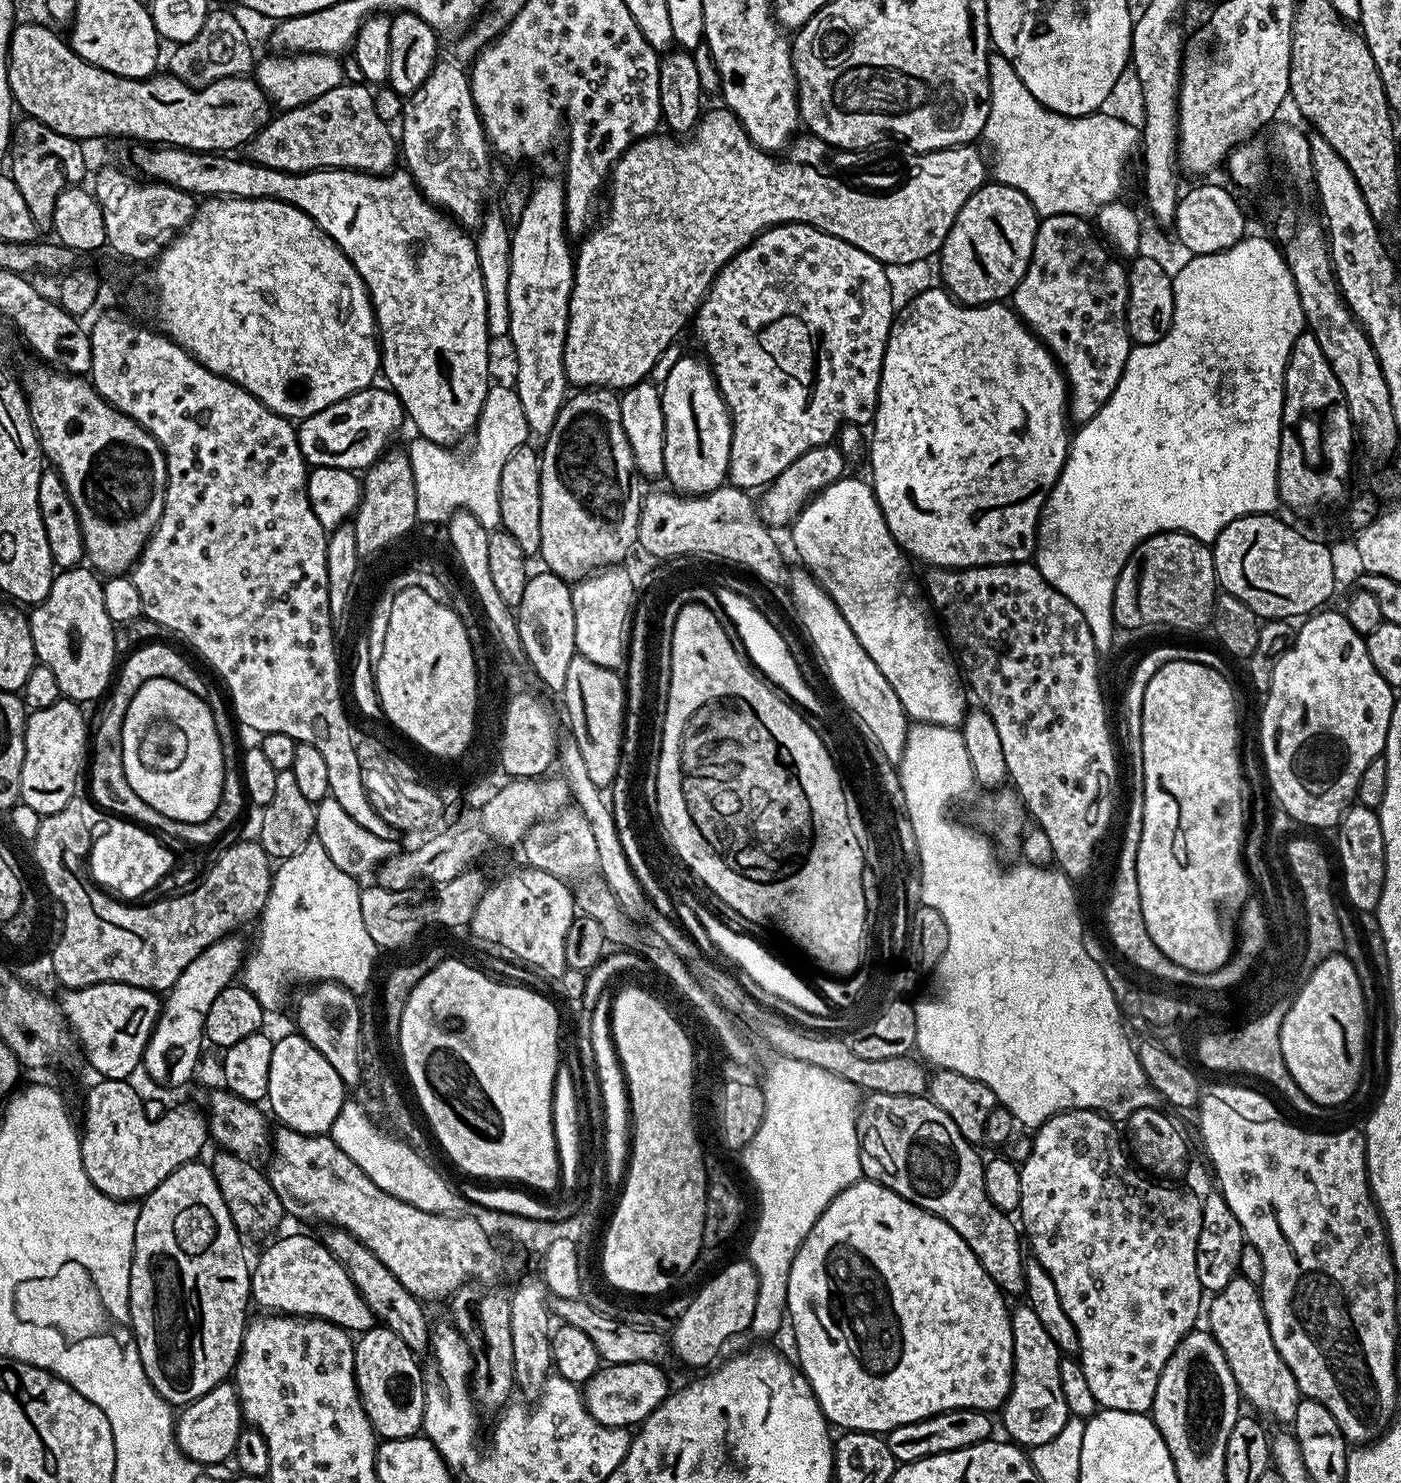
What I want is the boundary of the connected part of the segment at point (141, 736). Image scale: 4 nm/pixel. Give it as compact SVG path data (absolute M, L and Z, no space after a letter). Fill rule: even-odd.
M154 678L134 694L130 701L130 710L126 710L126 718L122 722L122 762L126 766L126 782L130 782L130 790L146 802L146 806L154 806L158 814L166 814L168 820L177 820L183 824L193 824L194 822L206 822L214 814L214 810L220 801L222 786L224 785L224 759L222 758L222 746L218 738L218 730L214 726L214 714L210 706L198 694L186 690L186 686L178 686L178 682L170 682L166 678Z

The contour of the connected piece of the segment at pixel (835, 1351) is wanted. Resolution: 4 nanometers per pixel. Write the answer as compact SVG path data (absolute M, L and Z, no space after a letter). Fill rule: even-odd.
M861 1178L853 1182L846 1190L842 1190L842 1194L838 1194L834 1198L834 1202L830 1202L830 1206L826 1206L826 1210L822 1210L822 1214L813 1228L806 1235L800 1249L794 1254L793 1265L789 1270L788 1284L788 1304L787 1319L792 1320L792 1336L796 1339L796 1356L798 1367L804 1373L804 1377L810 1382L812 1393L818 1398L820 1409L823 1410L824 1416L828 1419L829 1425L840 1427L840 1430L849 1432L874 1432L877 1434L887 1434L890 1430L894 1430L898 1426L906 1426L906 1422L918 1422L922 1418L930 1418L934 1414L942 1414L950 1410L978 1410L989 1414L1003 1409L1004 1400L1010 1394L1012 1389L1012 1363L1014 1362L1014 1338L1012 1337L1012 1318L1010 1315L1010 1304L1007 1304L1005 1293L990 1278L990 1274L986 1274L986 1270L982 1270L982 1266L978 1262L978 1258L974 1254L974 1250L970 1250L970 1246L966 1246L966 1242L958 1234L958 1230L954 1230L946 1222L942 1222L942 1218L938 1218L934 1214L930 1214L926 1210L919 1208L917 1204L912 1204L906 1198L902 1198L898 1194L894 1194L892 1188L882 1186L878 1182L867 1178Z

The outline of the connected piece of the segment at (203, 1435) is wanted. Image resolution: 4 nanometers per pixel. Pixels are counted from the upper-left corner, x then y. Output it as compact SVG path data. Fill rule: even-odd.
M225 1382L214 1386L212 1392L207 1392L181 1412L184 1413L176 1416L176 1441L181 1452L184 1452L189 1460L205 1466L224 1464L227 1456L229 1459L235 1453L236 1443L242 1431L240 1399L235 1383Z

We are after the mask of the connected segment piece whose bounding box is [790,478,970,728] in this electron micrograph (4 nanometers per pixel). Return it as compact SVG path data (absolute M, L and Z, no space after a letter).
M845 478L834 482L830 486L826 486L817 496L812 497L804 505L804 509L792 521L790 531L792 531L792 544L796 547L796 552L800 555L801 562L804 563L801 565L807 571L811 572L816 577L816 581L834 598L838 610L842 614L842 618L846 618L846 622L850 622L850 630L854 630L854 638L858 638L858 642L862 642L862 650L866 650L866 654L870 654L870 658L874 658L874 666L878 666L878 670L882 670L882 674L886 674L886 682L890 682L894 694L898 694L898 702L902 702L909 721L937 724L938 726L946 726L947 728L960 728L964 719L970 713L970 705L968 706L970 692L966 687L965 677L962 675L962 669L957 657L950 647L950 641L938 623L937 613L934 611L925 589L922 587L921 581L918 579L918 576L912 573L912 568L908 565L910 563L909 557L906 555L904 549L900 547L900 543L894 538L894 534L890 532L890 526L886 524L886 518L876 501L876 495L874 494L871 483L867 479L851 480L851 478Z

